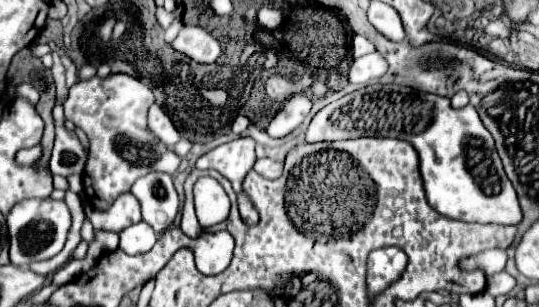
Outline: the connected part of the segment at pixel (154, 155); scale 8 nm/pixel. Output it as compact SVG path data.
M110 75L106 79L94 77L88 81L76 81L70 87L64 111L66 119L76 123L76 127L80 127L90 139L84 189L94 209L108 209L120 193L130 191L132 183L150 171L174 173L178 169L180 157L166 149L166 145L147 127L148 109L152 103L152 89L130 75Z

